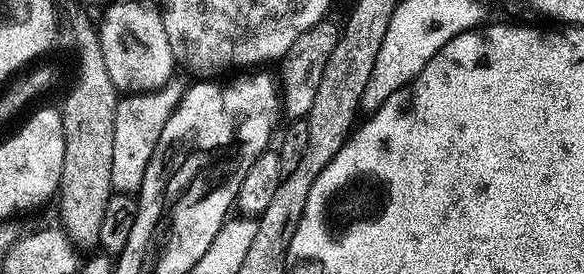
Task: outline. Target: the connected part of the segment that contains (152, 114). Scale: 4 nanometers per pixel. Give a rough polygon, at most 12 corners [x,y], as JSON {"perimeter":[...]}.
{"perimeter":[[186,80],[125,93],[111,145],[114,192],[140,192]]}

